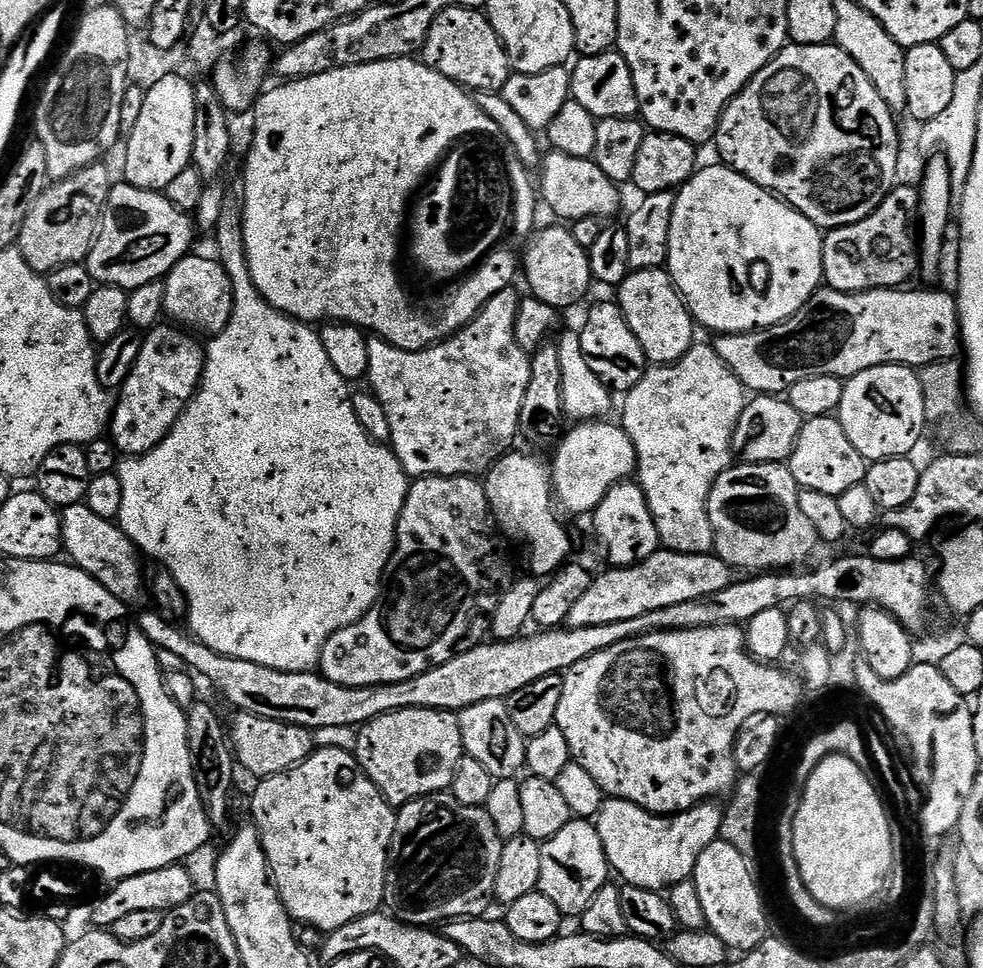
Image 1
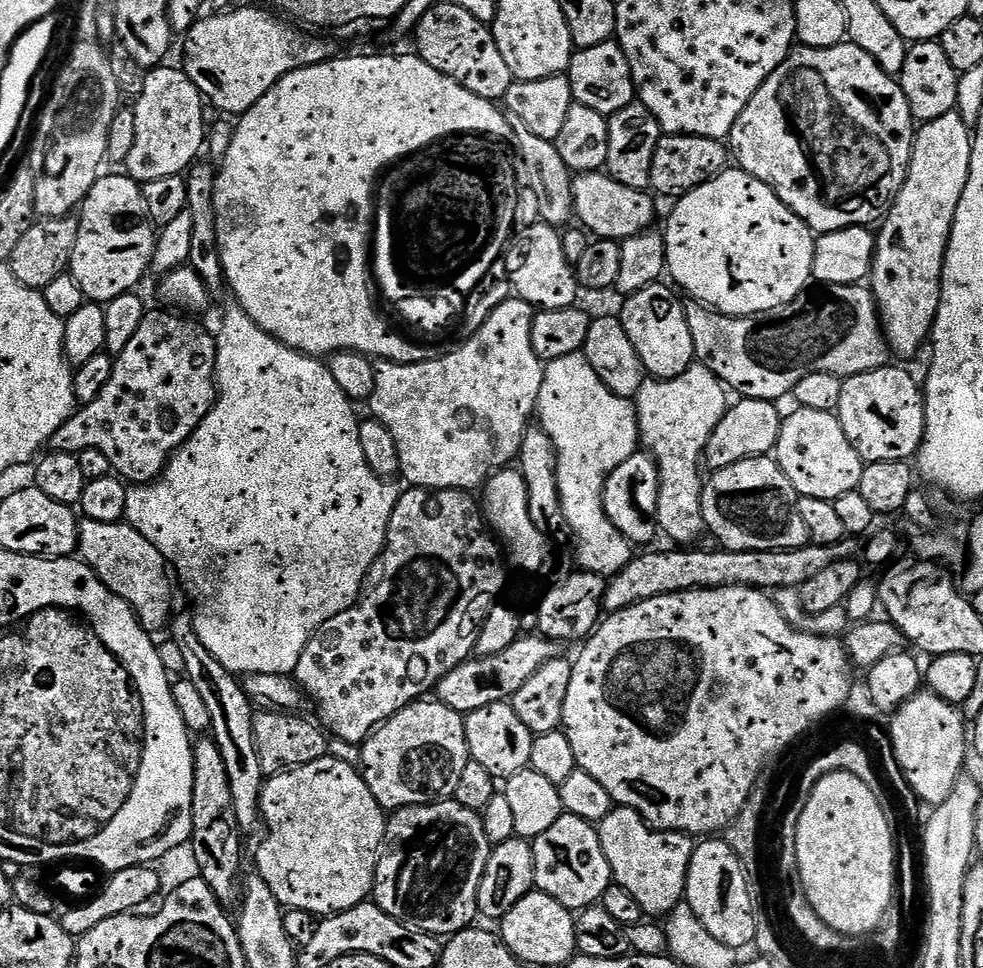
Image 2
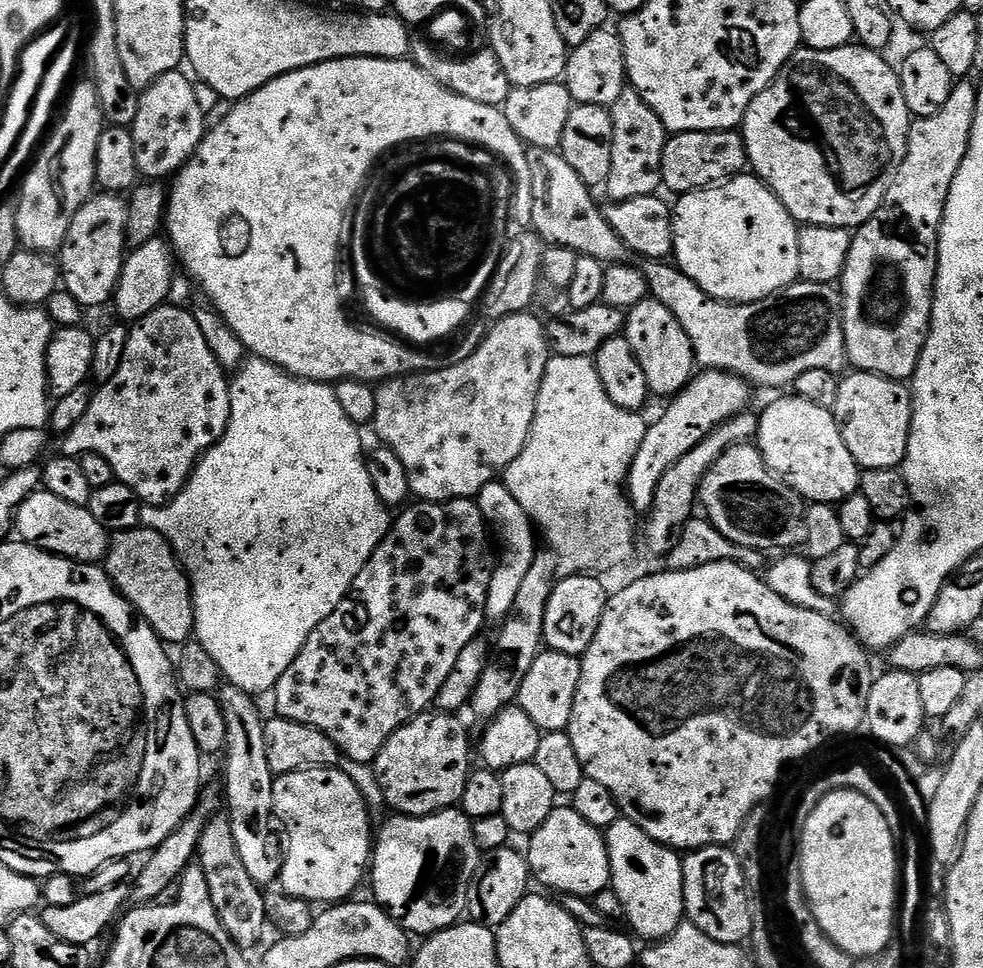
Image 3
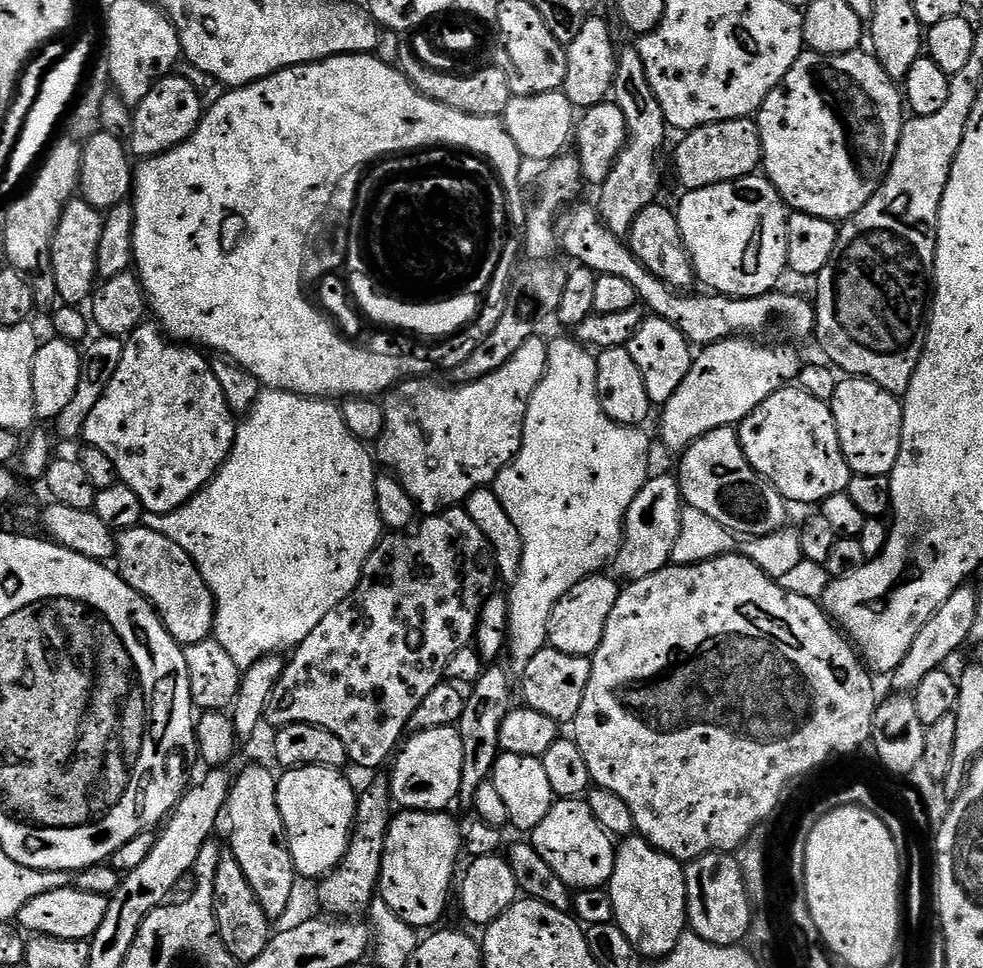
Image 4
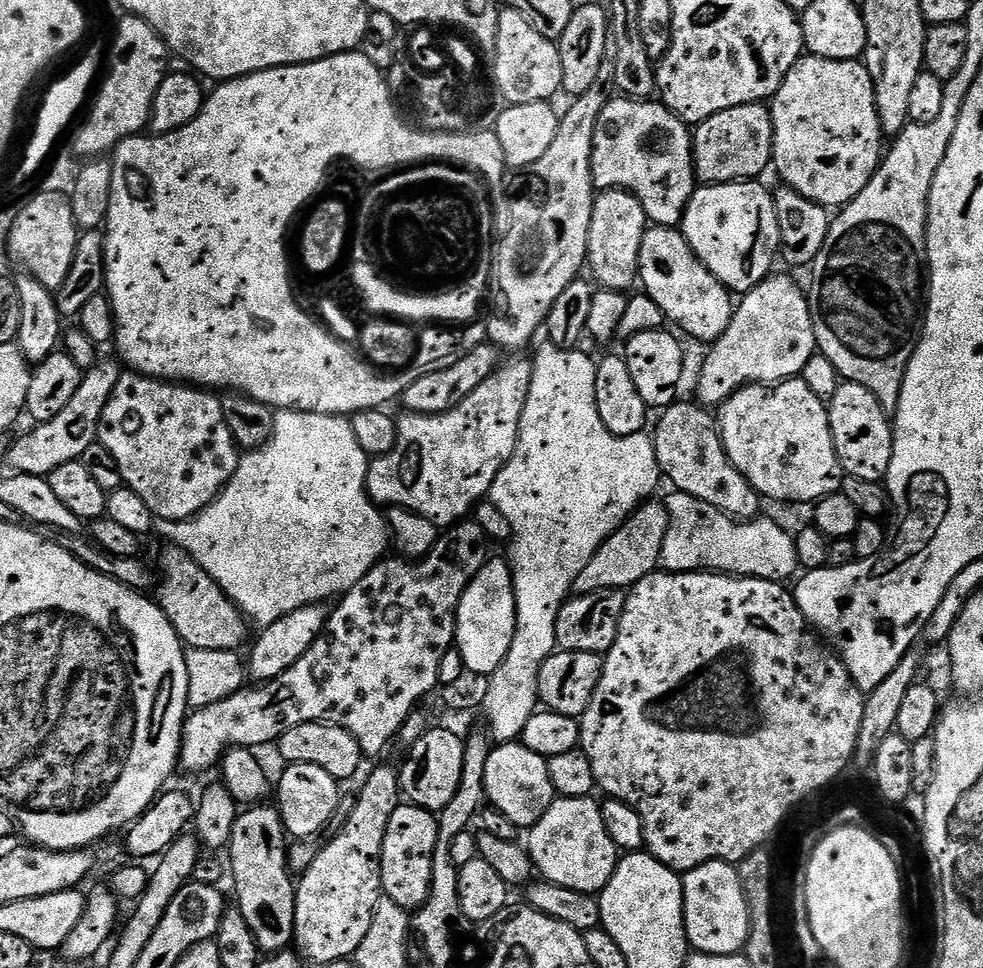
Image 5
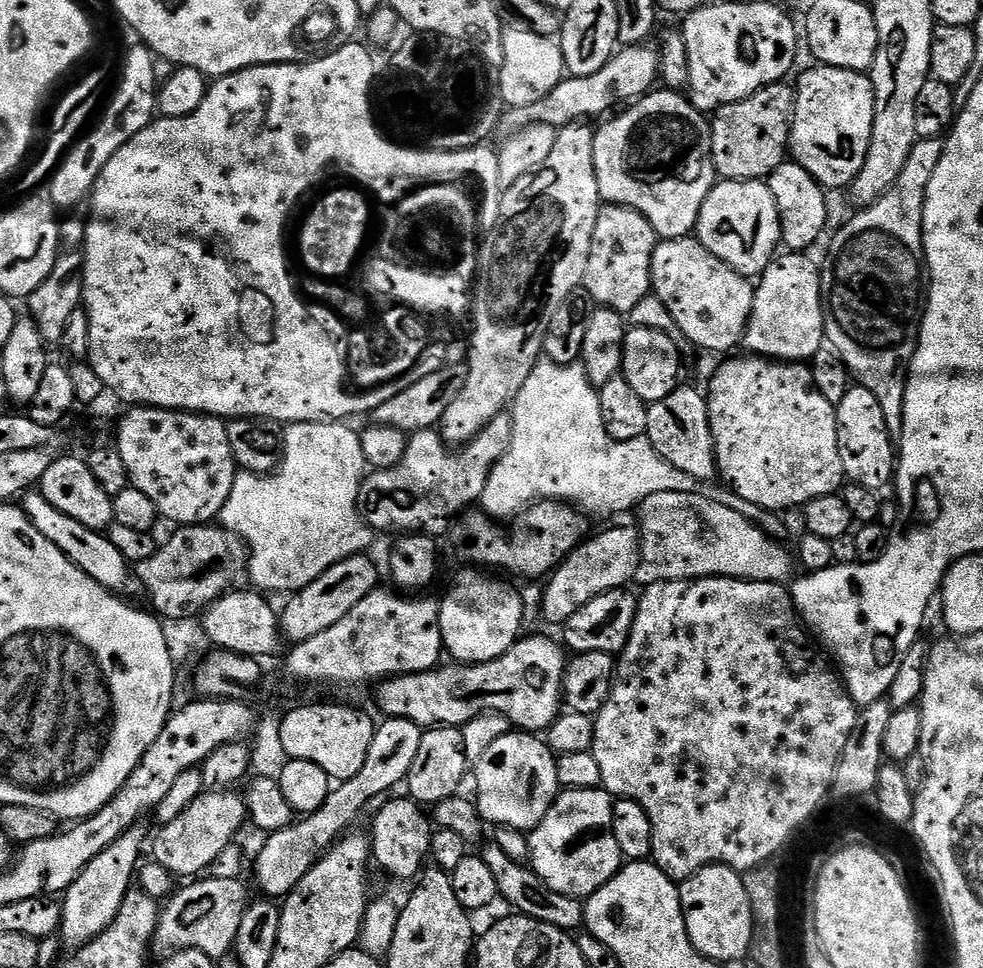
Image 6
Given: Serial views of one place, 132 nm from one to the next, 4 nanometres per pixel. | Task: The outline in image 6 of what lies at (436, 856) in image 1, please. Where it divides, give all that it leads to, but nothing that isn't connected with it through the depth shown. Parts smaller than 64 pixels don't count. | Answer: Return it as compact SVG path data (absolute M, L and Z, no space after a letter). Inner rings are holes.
M389 799L384 802L389 802L389 804L381 803L379 805L379 807L381 806L380 813L372 820L370 843L372 845L371 859L375 863L377 860L390 875L397 876L400 880L408 880L411 876L413 878L419 877L429 859L434 824L426 815L425 809L415 800L403 799Z

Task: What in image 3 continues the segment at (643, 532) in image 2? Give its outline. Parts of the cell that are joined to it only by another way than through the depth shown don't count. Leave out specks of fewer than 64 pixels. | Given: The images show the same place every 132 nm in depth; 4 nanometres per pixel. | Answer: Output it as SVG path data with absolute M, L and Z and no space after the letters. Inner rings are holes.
M704 370L693 375L692 381L677 396L671 397L669 404L672 405L656 421L653 419L649 423L646 438L642 438L642 446L638 446L638 454L634 454L634 462L628 471L626 495L633 513L648 512L654 490L658 490L658 482L662 482L662 474L666 474L682 454L694 450L709 432L749 407L748 391L748 381L732 372Z

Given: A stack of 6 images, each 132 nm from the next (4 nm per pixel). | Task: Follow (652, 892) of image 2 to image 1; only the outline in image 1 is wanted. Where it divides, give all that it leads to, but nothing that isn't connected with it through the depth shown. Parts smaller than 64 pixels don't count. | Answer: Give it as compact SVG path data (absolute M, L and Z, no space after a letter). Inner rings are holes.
M608 798L600 807L600 814L595 817L594 823L604 843L609 869L615 875L617 872L624 884L633 884L651 892L663 893L672 889L675 884L693 879L702 850L706 850L706 846L710 846L719 837L723 817L724 809L716 802L705 802L685 812L677 812L674 816L655 816L634 802Z

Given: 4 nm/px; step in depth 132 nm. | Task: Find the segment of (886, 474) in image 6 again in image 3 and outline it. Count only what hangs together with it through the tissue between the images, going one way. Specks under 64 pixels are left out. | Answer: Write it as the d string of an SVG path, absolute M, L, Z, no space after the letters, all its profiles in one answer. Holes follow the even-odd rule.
M853 371L851 375L845 375L840 380L838 402L834 409L840 433L846 442L846 450L850 450L850 454L855 458L861 469L899 469L903 465L904 456L908 452L908 439L912 429L912 393L909 385L878 374L870 374L869 372Z

